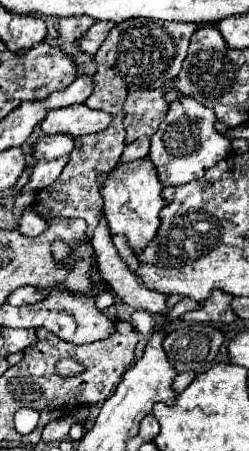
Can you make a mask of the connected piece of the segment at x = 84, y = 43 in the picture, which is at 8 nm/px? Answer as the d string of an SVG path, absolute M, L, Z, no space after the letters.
M95 22L95 24L87 30L87 34L83 34L83 36L79 38L79 42L75 42L75 46L77 46L79 50L83 50L85 54L95 56L95 52L99 50L103 38L107 38L107 34L109 34L109 30L111 30L113 26L115 26L115 22Z

